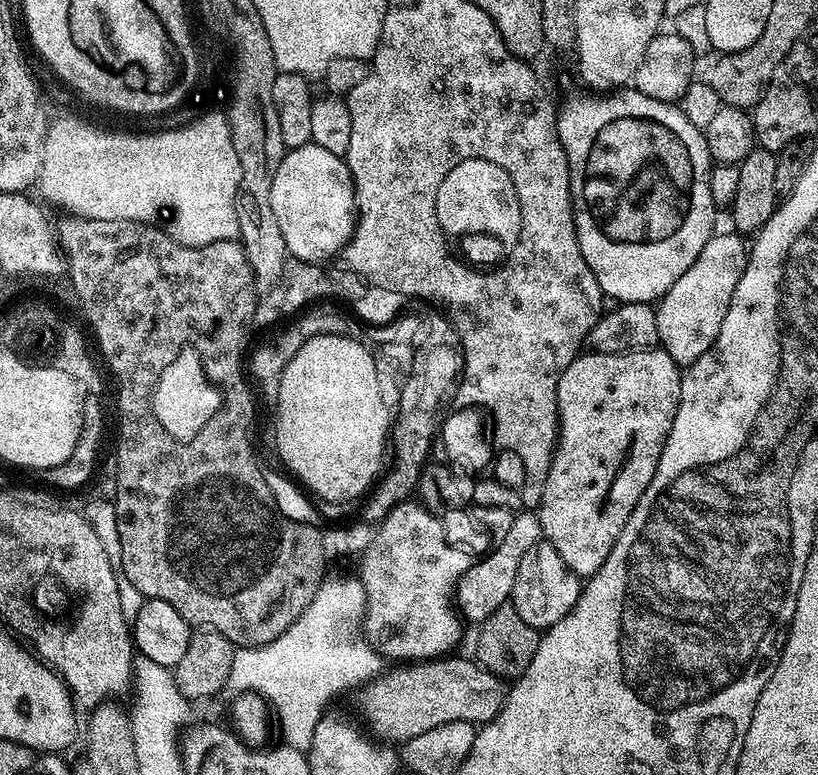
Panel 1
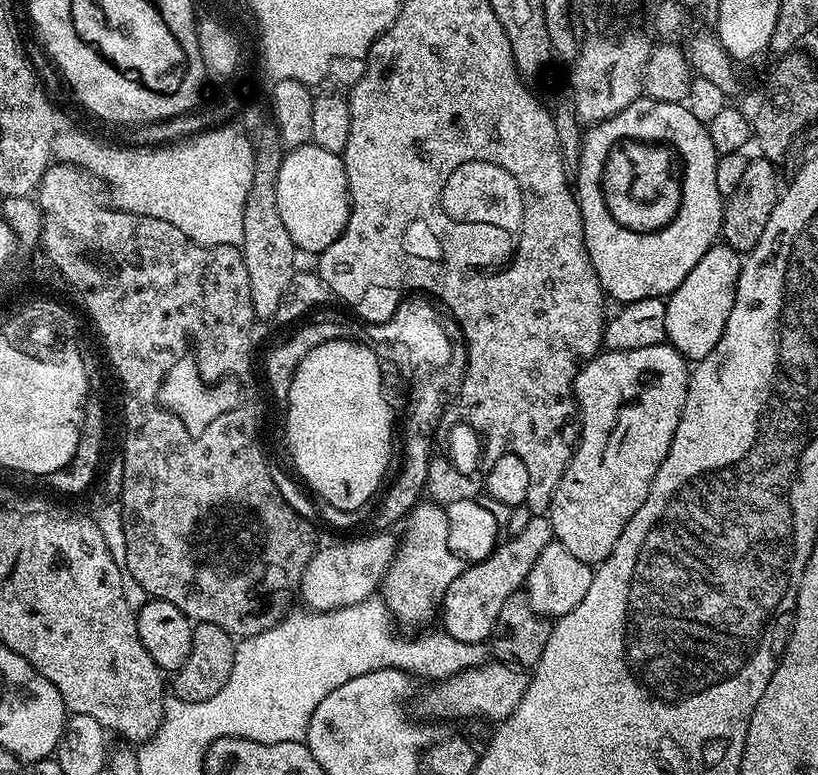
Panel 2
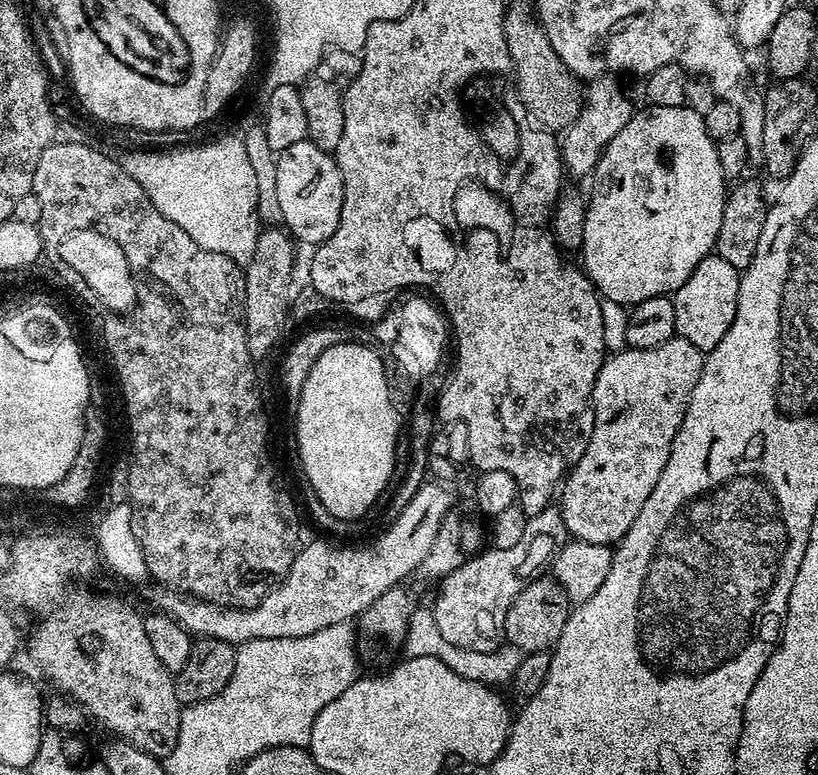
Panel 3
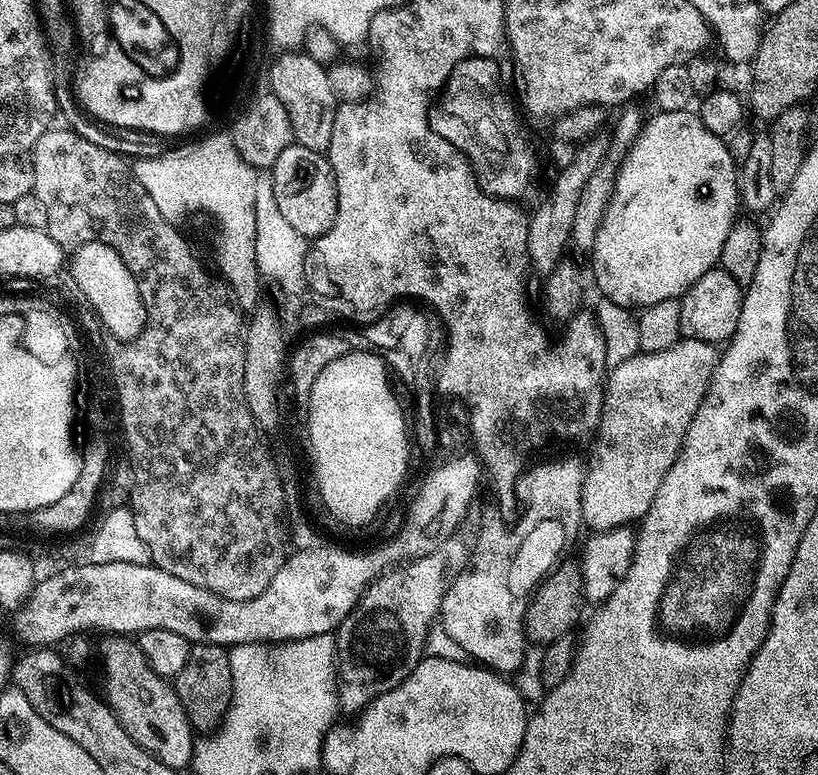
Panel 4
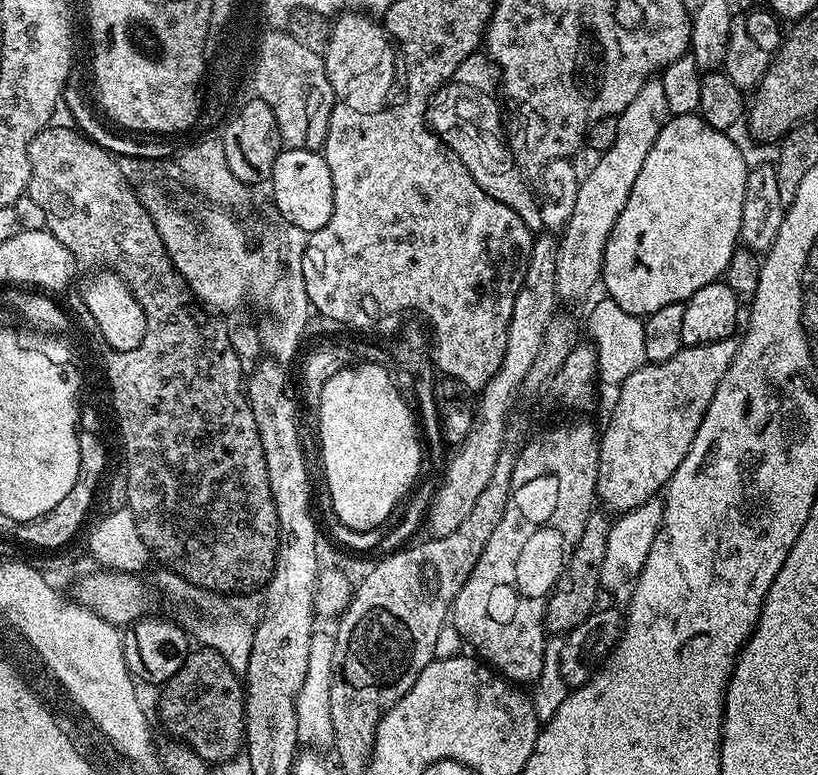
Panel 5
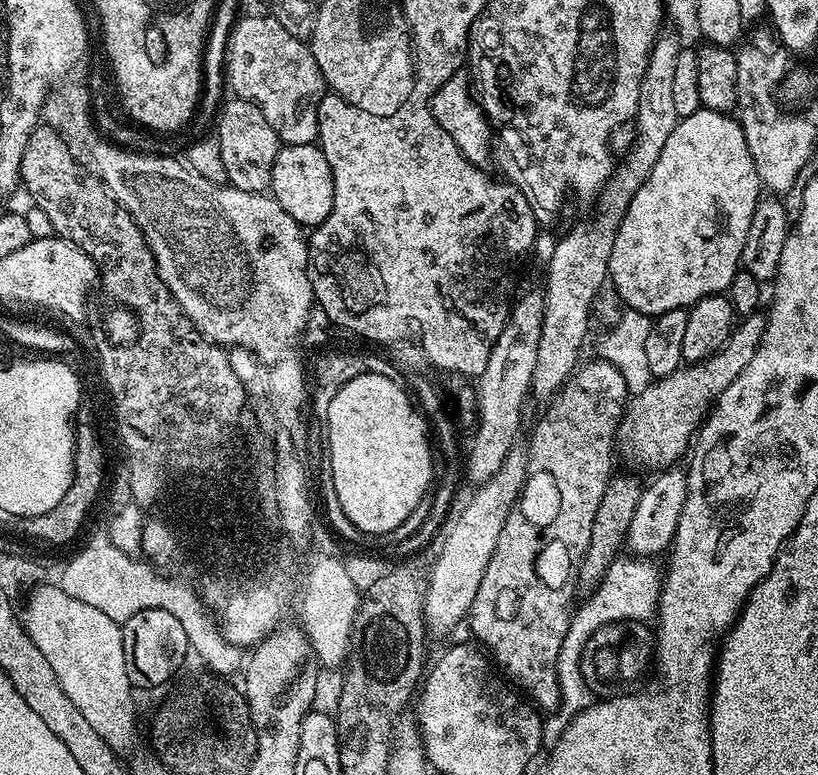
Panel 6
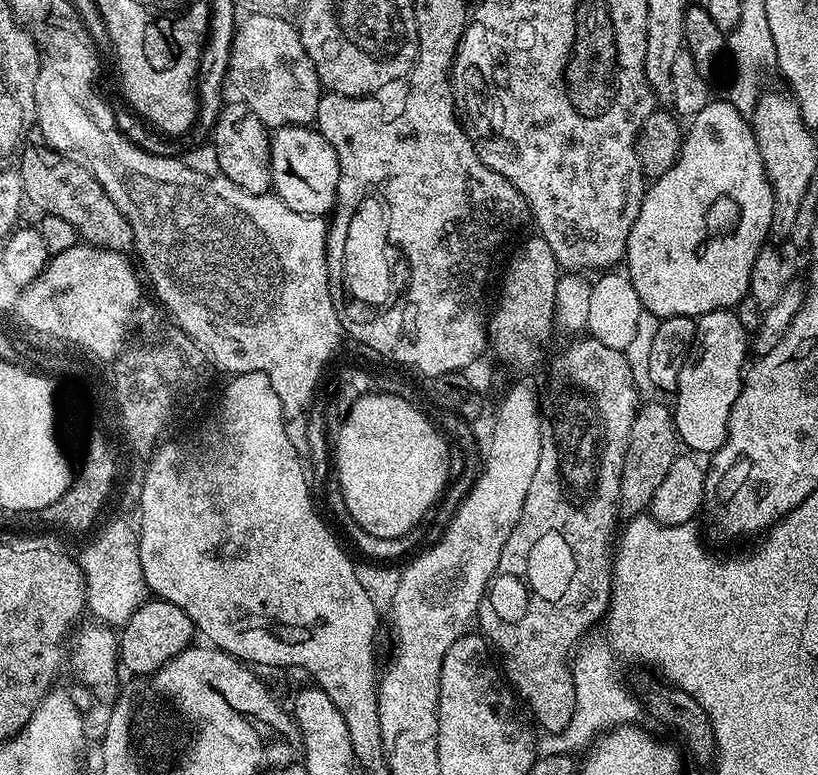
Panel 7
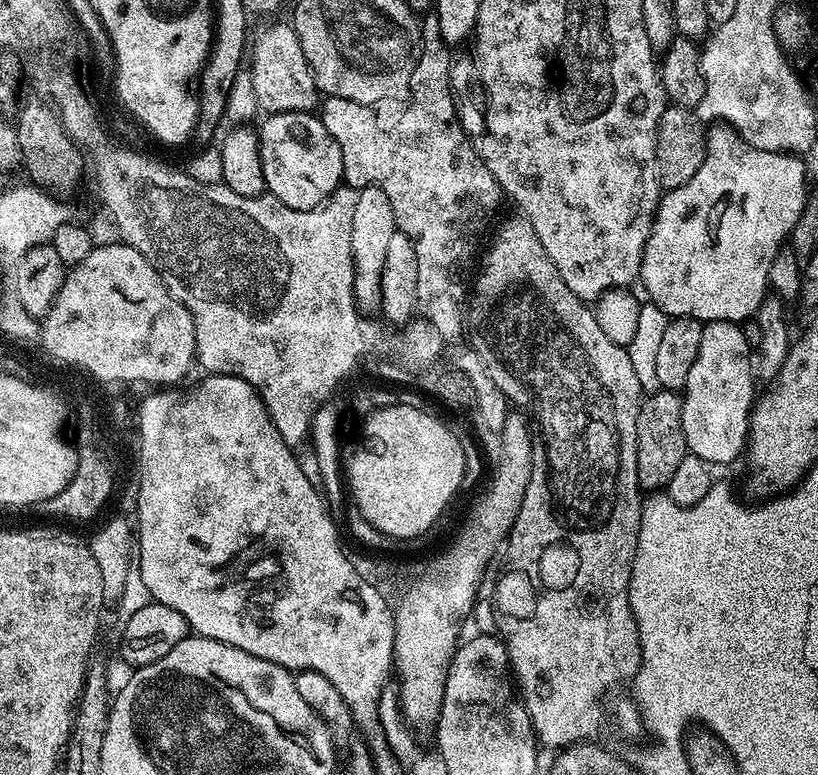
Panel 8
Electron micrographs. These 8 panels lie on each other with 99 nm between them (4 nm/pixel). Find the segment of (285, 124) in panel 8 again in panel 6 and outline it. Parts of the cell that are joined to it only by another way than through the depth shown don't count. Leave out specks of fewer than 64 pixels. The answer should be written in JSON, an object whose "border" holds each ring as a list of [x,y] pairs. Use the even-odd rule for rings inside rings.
{"border":[[[315,143],[310,144],[284,144],[280,149],[278,158],[272,167],[271,195],[305,229],[315,229],[330,214],[334,206],[334,178],[330,174],[330,162],[326,162],[326,154]]]}

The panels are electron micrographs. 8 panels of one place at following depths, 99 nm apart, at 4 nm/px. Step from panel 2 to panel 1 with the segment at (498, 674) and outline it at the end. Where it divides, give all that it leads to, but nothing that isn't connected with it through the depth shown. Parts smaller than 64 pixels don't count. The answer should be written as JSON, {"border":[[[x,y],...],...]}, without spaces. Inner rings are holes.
{"border":[[[447,656],[432,661],[402,664],[396,666],[394,670],[387,669],[366,682],[356,695],[358,695],[358,706],[369,728],[369,730],[367,729],[369,735],[375,741],[384,744],[403,744],[446,722],[462,720],[475,724],[485,724],[495,719],[504,705],[505,683],[473,659],[466,660],[454,657]]]}

